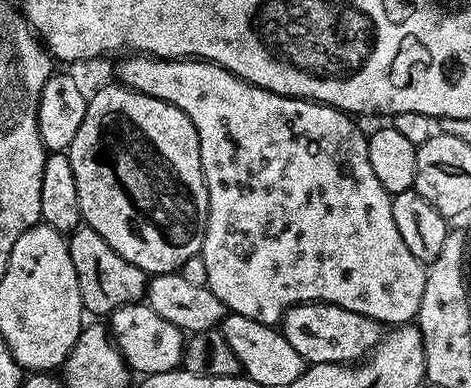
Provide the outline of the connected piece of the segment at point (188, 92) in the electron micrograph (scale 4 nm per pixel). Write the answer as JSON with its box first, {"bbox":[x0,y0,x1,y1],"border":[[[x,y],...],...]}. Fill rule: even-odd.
{"bbox":[117,53,427,325],"border":[[[141,53],[131,54],[123,59],[126,60],[118,67],[117,79],[121,86],[130,87],[133,91],[172,104],[188,116],[196,129],[200,141],[200,165],[208,189],[210,210],[200,254],[204,261],[204,269],[208,269],[206,286],[212,293],[216,293],[216,297],[220,297],[227,312],[252,317],[252,321],[278,325],[281,324],[286,310],[298,303],[331,303],[344,309],[352,309],[369,319],[375,319],[380,325],[406,325],[417,320],[420,301],[424,297],[427,268],[416,257],[412,257],[408,245],[404,245],[404,237],[400,237],[400,229],[396,229],[396,221],[392,221],[392,197],[384,189],[384,185],[376,181],[376,173],[372,173],[372,161],[368,161],[367,136],[364,131],[362,135],[361,129],[354,124],[357,122],[347,112],[329,107],[327,103],[291,99],[288,95],[265,91],[232,74],[219,63],[208,63],[193,57],[156,59],[152,55]]]}

